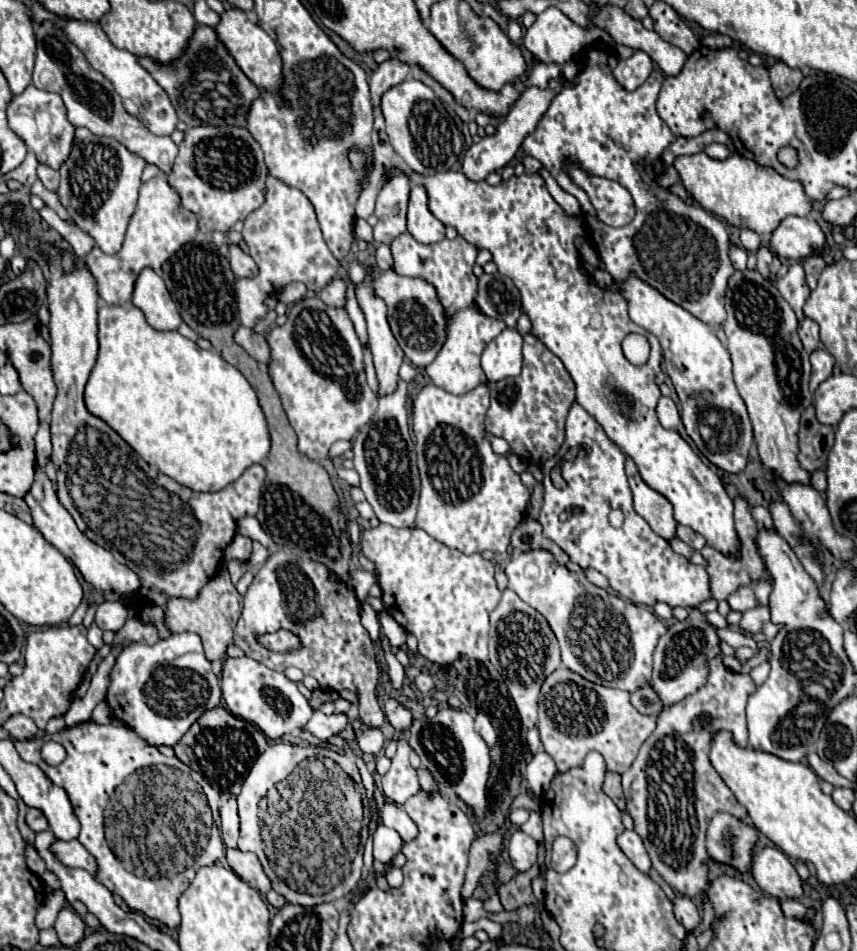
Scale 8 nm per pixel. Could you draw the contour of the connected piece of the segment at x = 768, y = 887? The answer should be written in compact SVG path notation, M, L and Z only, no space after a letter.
M763 848L751 866L751 874L759 888L773 898L801 898L803 896L803 882L789 862L787 854L779 848Z

